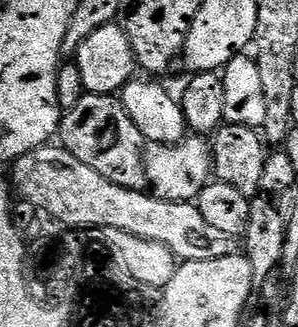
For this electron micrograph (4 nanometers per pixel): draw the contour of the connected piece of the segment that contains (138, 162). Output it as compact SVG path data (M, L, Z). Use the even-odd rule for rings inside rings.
M81 94L73 104L73 109L61 117L59 144L83 166L91 166L95 174L103 174L107 182L123 186L136 192L146 191L145 183L145 145L147 141L139 134L139 126L131 122L127 110L116 95Z

